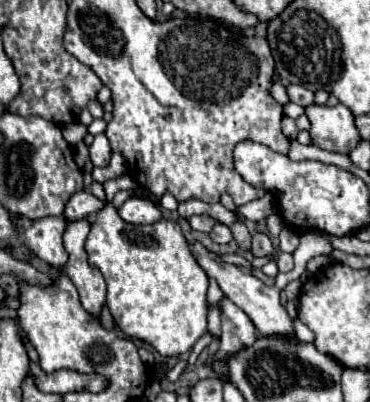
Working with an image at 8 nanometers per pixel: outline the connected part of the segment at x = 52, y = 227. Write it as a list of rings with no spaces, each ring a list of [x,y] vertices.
[[[42,217],[38,221],[32,221],[32,225],[24,231],[24,243],[48,265],[64,267],[64,263],[68,261],[68,255],[62,245],[64,229],[64,217]]]

